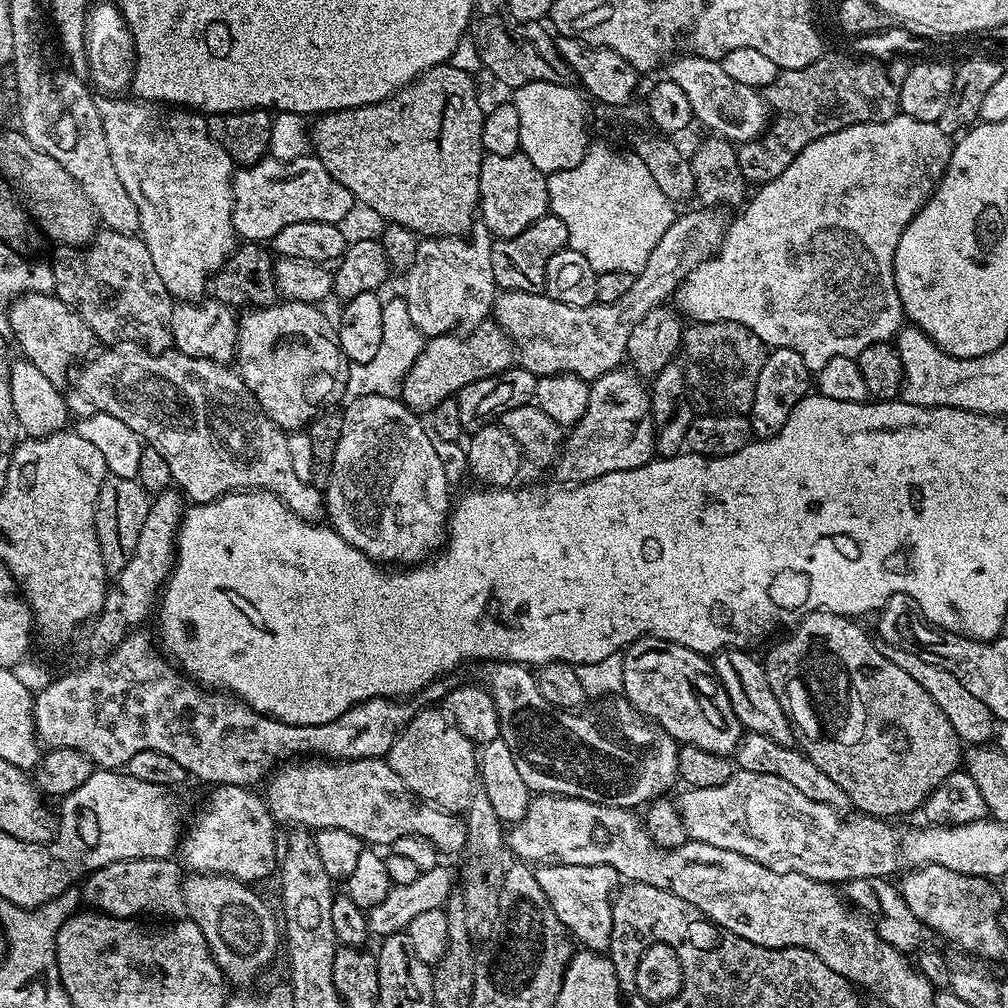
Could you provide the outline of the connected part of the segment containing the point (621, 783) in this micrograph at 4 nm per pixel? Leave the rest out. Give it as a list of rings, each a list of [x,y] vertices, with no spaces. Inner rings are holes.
[[[488,662],[485,663],[484,680],[482,679],[483,687],[488,689],[488,693],[494,698],[494,706],[498,710],[498,718],[500,719],[500,739],[506,742],[506,746],[510,746],[510,750],[516,755],[518,760],[518,770],[522,774],[522,779],[526,781],[526,786],[536,794],[555,794],[557,796],[582,796],[586,800],[604,801],[609,805],[617,808],[631,809],[632,804],[647,805],[657,797],[663,797],[668,791],[667,788],[672,788],[678,784],[678,754],[681,750],[681,745],[673,740],[672,735],[660,727],[655,722],[649,722],[641,713],[637,712],[627,699],[616,698],[611,701],[612,716],[616,719],[616,736],[612,736],[612,728],[604,720],[591,720],[588,716],[576,716],[575,711],[565,710],[563,708],[555,708],[553,704],[547,704],[540,693],[540,685],[535,675],[531,676],[529,669],[522,664],[509,664],[507,662]]]

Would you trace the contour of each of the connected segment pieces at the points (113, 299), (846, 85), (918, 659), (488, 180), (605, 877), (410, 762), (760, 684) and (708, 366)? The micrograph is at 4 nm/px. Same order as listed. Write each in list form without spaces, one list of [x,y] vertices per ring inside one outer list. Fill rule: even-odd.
[[[100,230],[87,246],[56,248],[57,252],[50,258],[54,274],[55,295],[61,302],[69,304],[76,313],[90,326],[90,330],[108,346],[143,346],[149,350],[173,347],[172,342],[172,309],[174,297],[162,286],[158,270],[146,250],[139,235],[126,232]]]
[[[840,52],[834,53],[833,56],[825,54],[805,68],[786,68],[777,71],[774,82],[770,82],[762,92],[764,102],[768,105],[770,123],[755,140],[743,141],[736,150],[738,166],[749,185],[768,184],[774,178],[778,178],[778,174],[782,174],[782,170],[790,166],[790,162],[803,148],[826,134],[834,134],[851,124],[889,120],[900,112],[900,91],[902,82],[906,82],[909,61],[904,61],[904,58],[892,58],[885,62],[880,58],[851,55],[843,56]]]
[[[884,644],[882,651],[884,657],[894,662],[894,666],[906,670],[906,674],[910,674],[910,678],[914,678],[938,702],[938,706],[950,718],[954,730],[965,745],[984,746],[993,739],[998,724],[991,710],[982,702],[978,702],[978,698],[974,698],[974,694],[970,694],[970,690],[966,690],[966,686],[962,686],[962,682],[958,682],[958,678],[954,678],[950,670],[942,670],[942,666],[934,666],[934,662],[926,662],[918,653],[907,652],[895,644]]]
[[[520,150],[510,154],[488,154],[480,163],[479,219],[493,237],[505,240],[526,230],[538,218],[549,215],[548,176],[540,172]]]
[[[544,862],[535,869],[546,902],[577,945],[603,953],[612,939],[612,902],[622,877],[606,864],[570,865]]]
[[[440,710],[417,711],[400,729],[386,759],[414,796],[445,812],[463,813],[478,787],[477,745]]]
[[[739,648],[715,653],[714,675],[724,685],[730,706],[734,706],[734,712],[740,719],[741,729],[766,734],[766,738],[774,738],[774,742],[779,744],[795,745],[798,736],[792,727],[792,718],[774,694],[763,663],[759,659],[755,660],[750,653]]]
[[[725,320],[700,324],[694,322],[681,333],[681,349],[692,361],[700,363],[706,384],[720,400],[721,409],[741,414],[751,411],[758,375],[765,365],[768,348],[749,327]]]

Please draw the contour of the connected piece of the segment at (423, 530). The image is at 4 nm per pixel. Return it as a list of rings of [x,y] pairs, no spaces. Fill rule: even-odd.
[[[377,394],[374,396],[358,396],[351,401],[348,409],[343,409],[342,415],[342,438],[338,438],[338,450],[334,450],[334,466],[326,485],[326,516],[331,527],[350,546],[366,553],[371,560],[379,562],[384,566],[416,566],[427,561],[445,543],[450,519],[450,500],[448,504],[448,472],[444,469],[444,460],[440,457],[437,441],[430,435],[419,415],[404,405],[403,400],[392,394]]]

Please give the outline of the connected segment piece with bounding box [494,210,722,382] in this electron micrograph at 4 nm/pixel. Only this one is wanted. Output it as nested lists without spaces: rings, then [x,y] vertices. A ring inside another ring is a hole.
[[[716,210],[700,211],[704,212],[677,215],[654,247],[644,270],[633,279],[630,290],[618,298],[618,302],[566,306],[566,302],[558,302],[547,294],[535,296],[532,290],[501,291],[494,303],[494,323],[512,341],[522,367],[538,378],[569,372],[589,382],[621,367],[626,360],[630,330],[646,318],[651,308],[663,305],[667,301],[664,299],[677,291],[678,283],[719,249],[722,239],[720,216]]]

